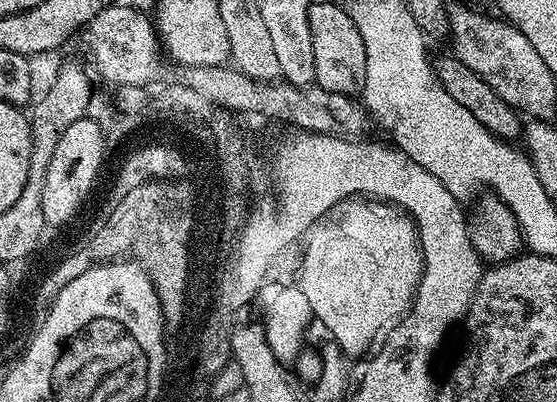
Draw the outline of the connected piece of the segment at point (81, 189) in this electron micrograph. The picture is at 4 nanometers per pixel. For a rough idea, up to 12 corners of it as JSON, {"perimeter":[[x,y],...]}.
{"perimeter":[[72,122],[48,162],[42,218],[61,226],[93,190],[108,145]]}

